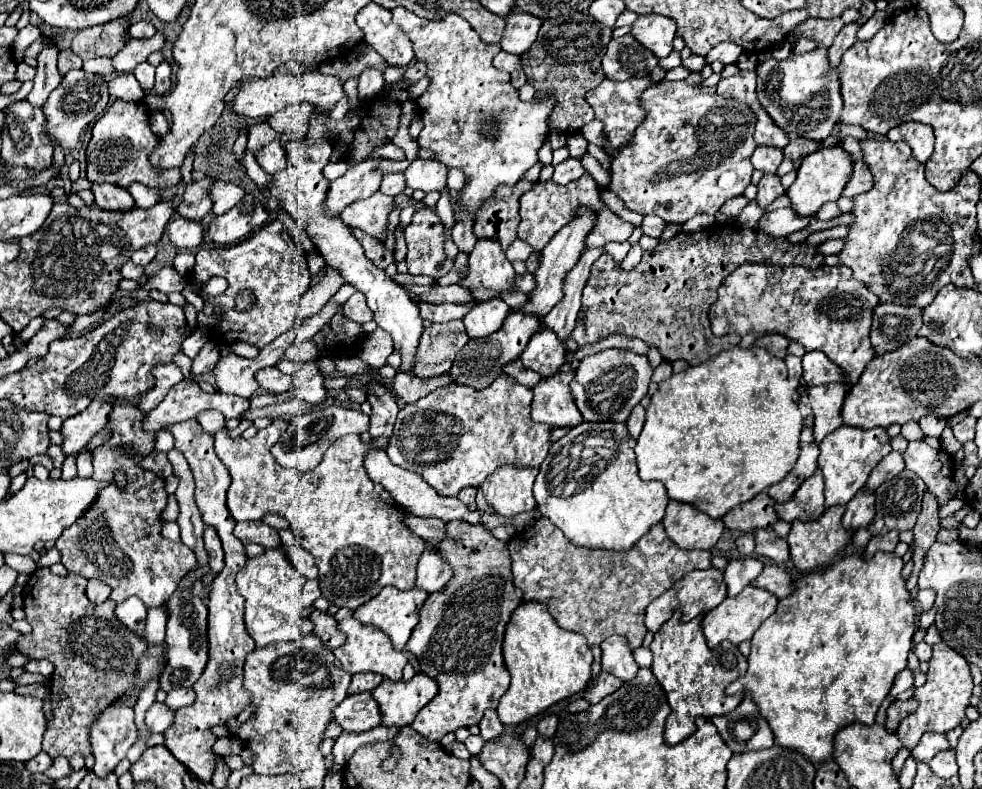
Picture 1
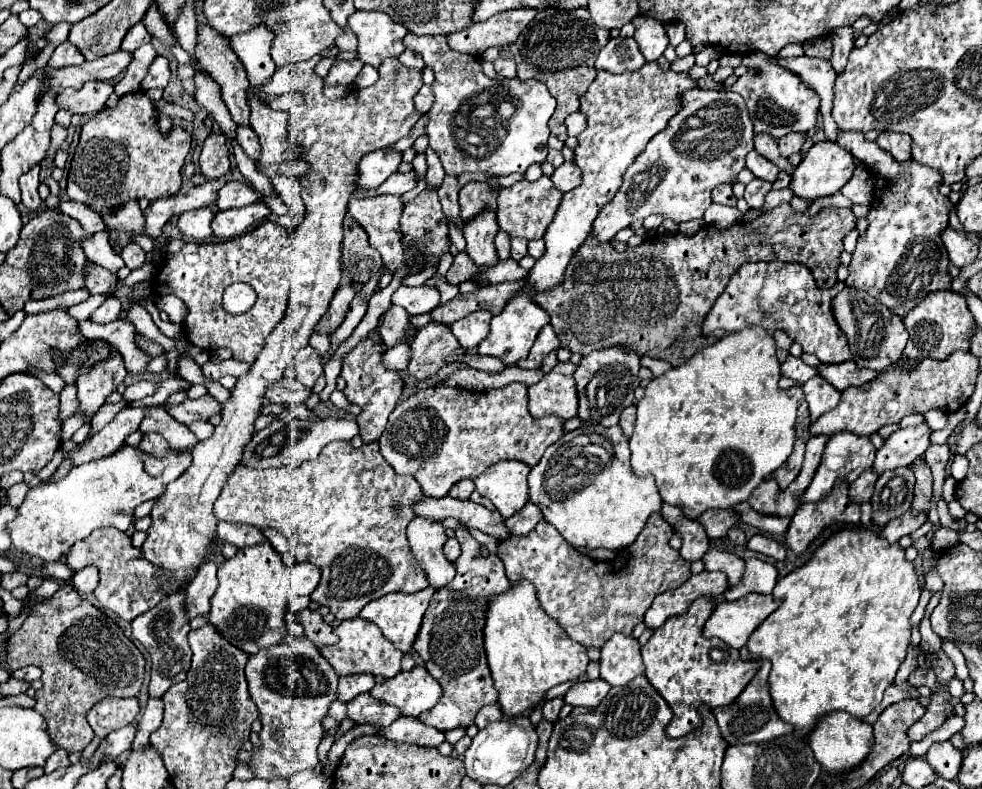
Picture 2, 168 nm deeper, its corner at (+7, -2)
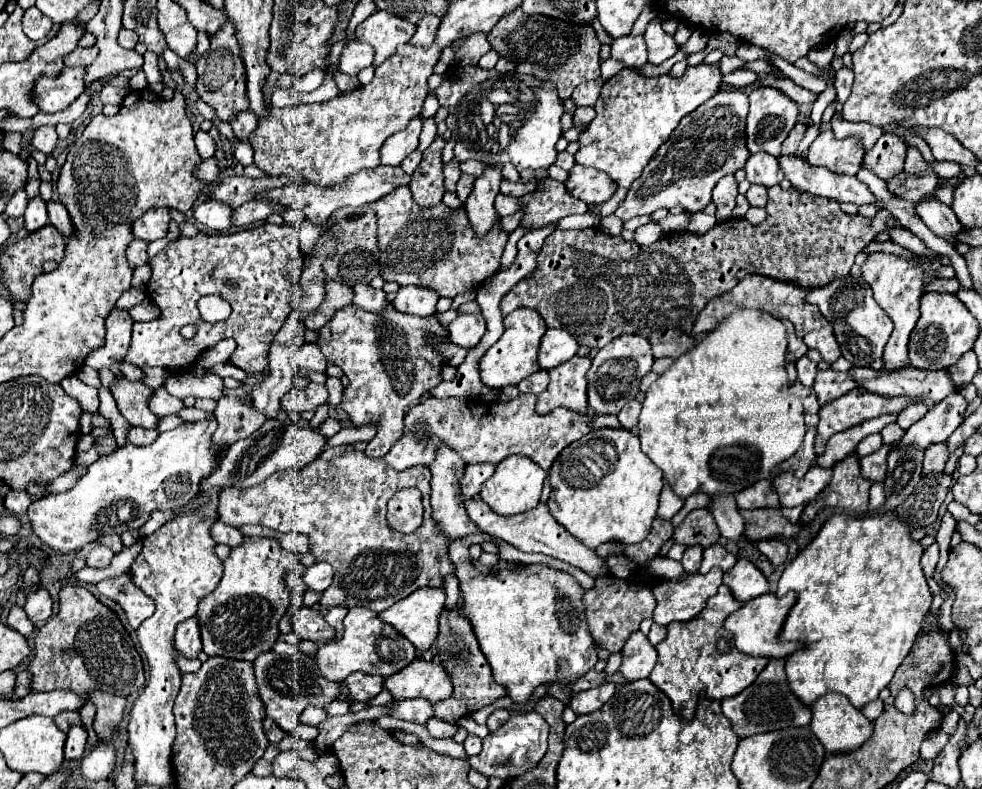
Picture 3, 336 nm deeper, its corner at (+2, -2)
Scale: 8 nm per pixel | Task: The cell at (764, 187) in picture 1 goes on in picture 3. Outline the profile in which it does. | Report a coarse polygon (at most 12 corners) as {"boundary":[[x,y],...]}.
{"boundary":[[752,185],[746,193],[752,207],[766,207],[766,187]]}

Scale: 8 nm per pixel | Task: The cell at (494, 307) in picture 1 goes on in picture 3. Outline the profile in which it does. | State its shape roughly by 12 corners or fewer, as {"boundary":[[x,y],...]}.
{"boundary":[[460,315],[448,325],[456,345],[472,349],[486,333],[478,315]]}

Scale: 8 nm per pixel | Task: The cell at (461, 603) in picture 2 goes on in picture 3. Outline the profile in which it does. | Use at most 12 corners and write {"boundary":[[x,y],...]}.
{"boundary":[[460,607],[442,613],[440,663],[452,697],[434,705],[454,723],[506,695]]}

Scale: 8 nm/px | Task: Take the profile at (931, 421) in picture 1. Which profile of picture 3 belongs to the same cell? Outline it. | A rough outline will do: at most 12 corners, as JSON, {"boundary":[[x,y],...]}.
{"boundary":[[912,403],[898,415],[902,429],[928,413],[924,403]]}

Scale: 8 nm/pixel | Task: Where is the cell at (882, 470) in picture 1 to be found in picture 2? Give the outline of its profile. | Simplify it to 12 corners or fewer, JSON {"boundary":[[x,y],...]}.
{"boundary":[[927,425],[895,431],[873,471],[911,465],[931,443]]}

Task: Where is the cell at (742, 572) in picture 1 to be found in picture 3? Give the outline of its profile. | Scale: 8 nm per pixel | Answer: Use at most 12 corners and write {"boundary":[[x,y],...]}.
{"boundary":[[722,545],[704,549],[700,573],[712,567],[730,571],[736,557]]}

